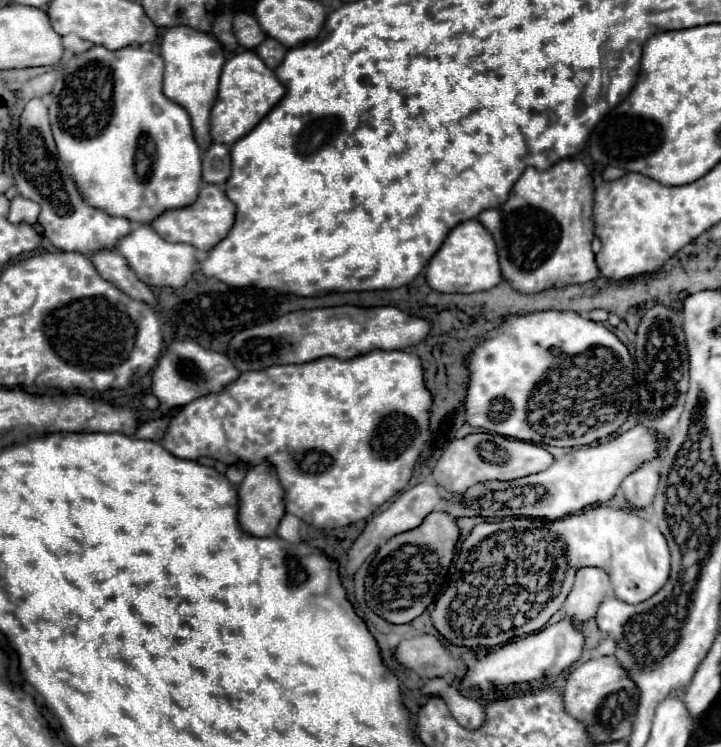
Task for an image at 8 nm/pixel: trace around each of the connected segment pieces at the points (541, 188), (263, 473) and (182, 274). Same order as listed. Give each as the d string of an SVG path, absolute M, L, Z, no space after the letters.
M559 160L553 168L539 172L527 168L513 186L509 200L497 210L481 212L481 224L495 236L499 248L499 262L503 278L519 292L541 292L551 286L567 286L589 282L599 276L595 256L591 250L593 240L593 182L587 166L581 160Z
M261 462L249 468L245 480L239 486L239 524L245 532L253 536L273 536L281 518L285 516L285 492L277 480L273 464Z
M149 224L139 226L129 236L119 240L117 252L127 258L129 266L137 272L137 276L145 284L159 286L159 288L165 288L165 286L183 288L191 280L193 266L197 264L197 256L195 256L197 250L191 244L171 244L171 242L163 240L157 232L153 232L153 228L149 228Z

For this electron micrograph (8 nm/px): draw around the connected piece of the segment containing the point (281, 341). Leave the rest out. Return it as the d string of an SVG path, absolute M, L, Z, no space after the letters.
M335 306L317 310L289 312L267 324L253 326L233 336L227 356L241 370L263 370L275 364L303 364L323 356L335 356L349 360L371 350L405 350L425 342L431 330L431 322L425 318L409 316L395 306L359 308L359 306Z

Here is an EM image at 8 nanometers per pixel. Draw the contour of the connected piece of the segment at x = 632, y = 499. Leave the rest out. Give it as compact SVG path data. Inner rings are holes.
M651 460L641 468L637 468L633 474L629 474L621 484L623 500L633 508L649 506L657 492L659 468L661 468L661 460Z

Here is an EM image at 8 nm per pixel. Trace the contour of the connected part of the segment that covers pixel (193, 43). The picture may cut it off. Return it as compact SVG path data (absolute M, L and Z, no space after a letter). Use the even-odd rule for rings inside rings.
M175 26L165 30L161 38L161 56L165 62L165 76L163 76L165 96L187 110L199 146L209 146L211 144L209 112L213 108L213 100L217 98L217 84L221 68L225 64L223 46L211 34L193 30L189 26Z

